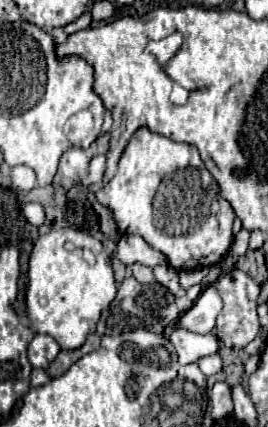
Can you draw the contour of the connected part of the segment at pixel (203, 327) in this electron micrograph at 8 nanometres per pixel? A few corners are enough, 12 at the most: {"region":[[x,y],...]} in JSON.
{"region":[[210,284],[180,318],[180,326],[208,334],[222,312],[222,298]]}

